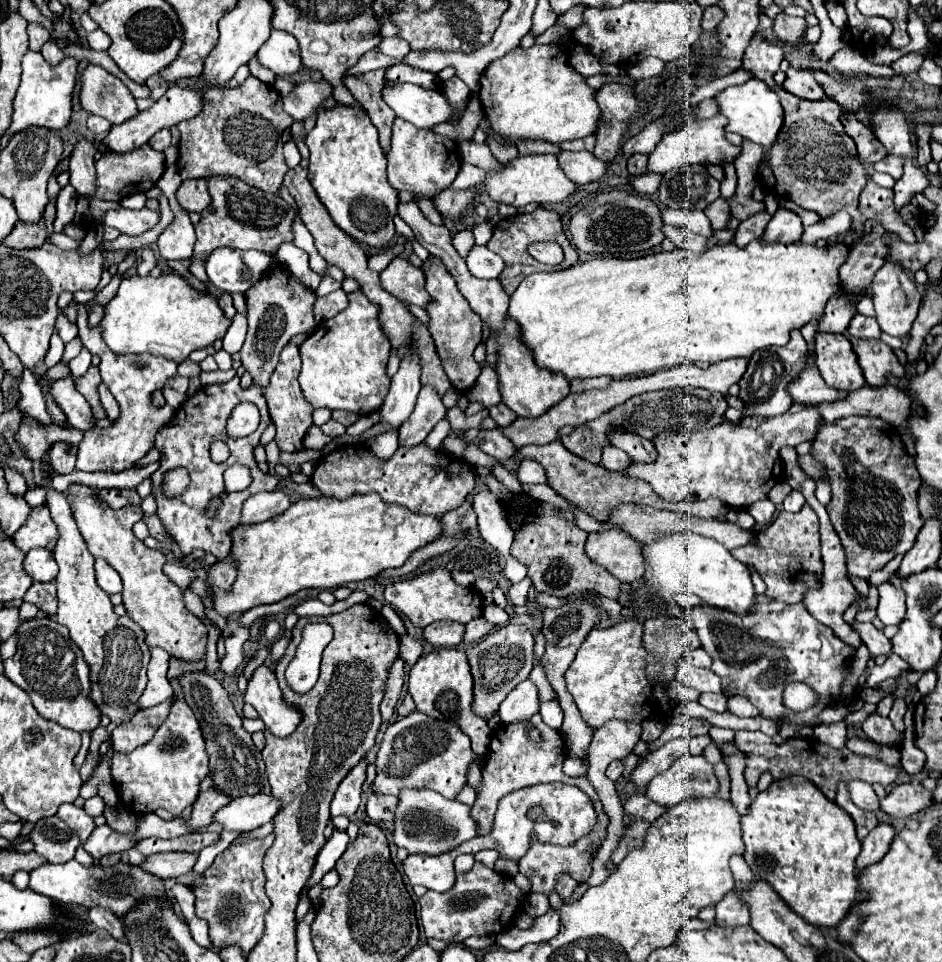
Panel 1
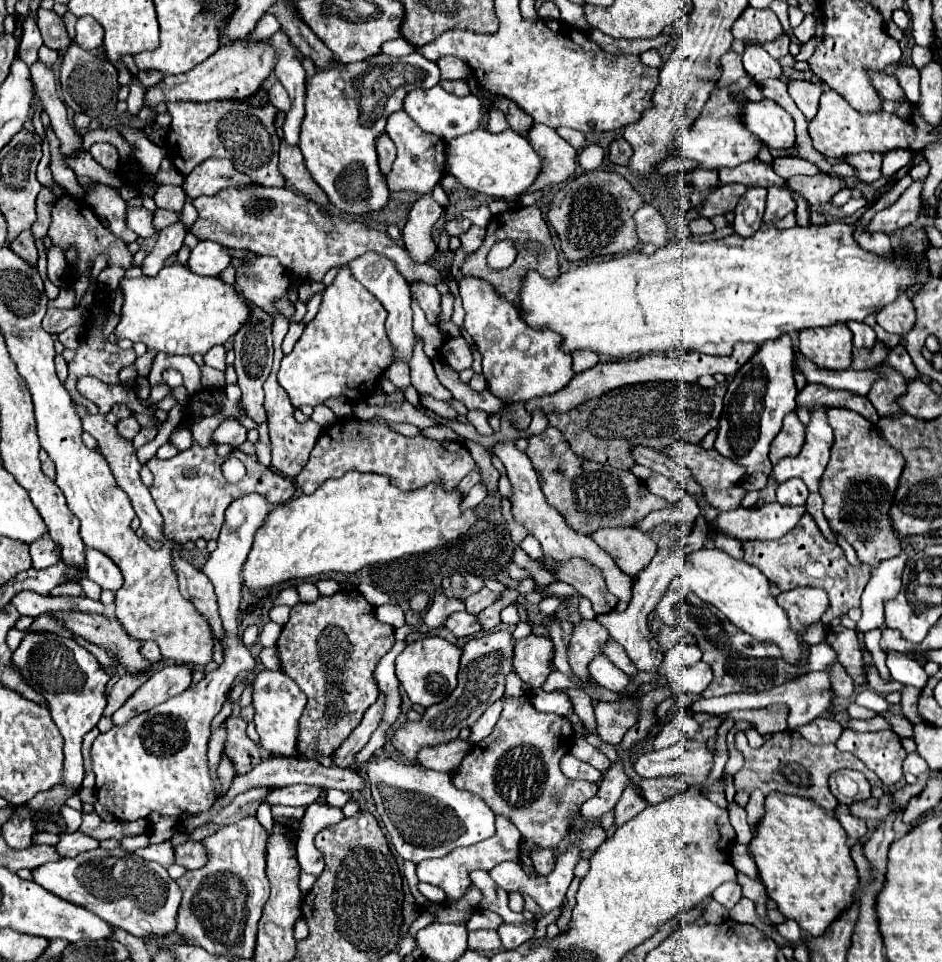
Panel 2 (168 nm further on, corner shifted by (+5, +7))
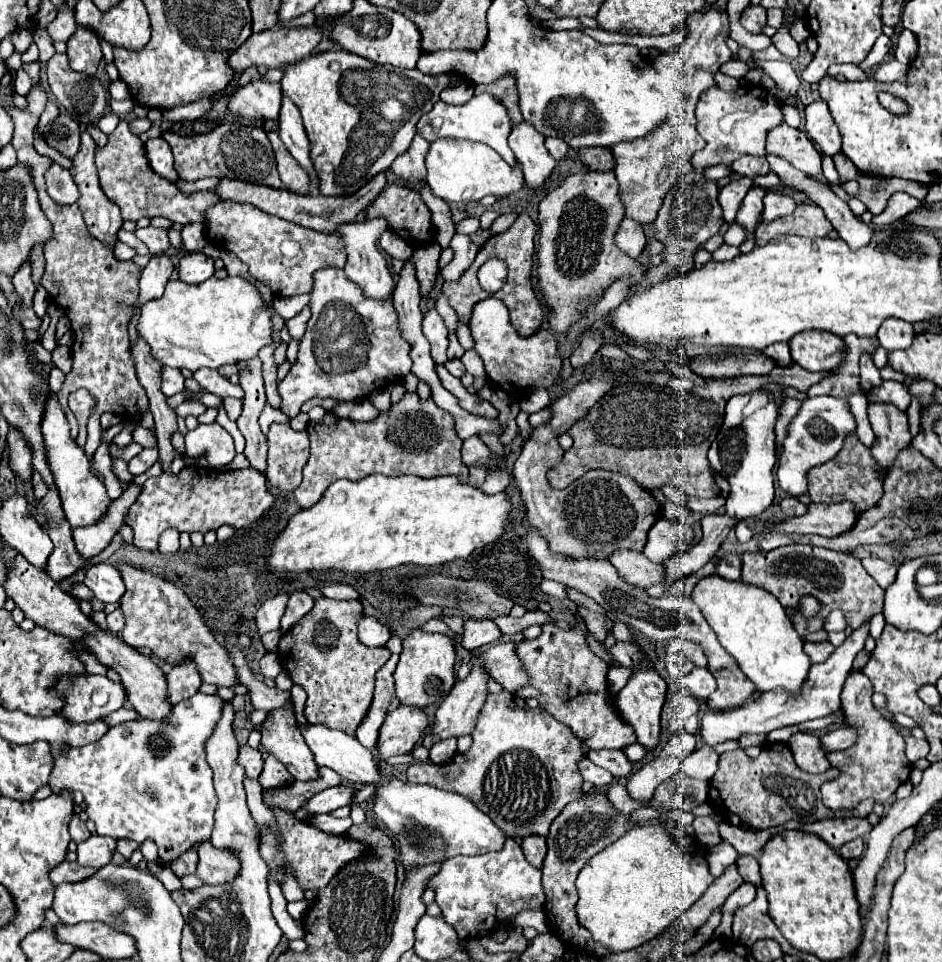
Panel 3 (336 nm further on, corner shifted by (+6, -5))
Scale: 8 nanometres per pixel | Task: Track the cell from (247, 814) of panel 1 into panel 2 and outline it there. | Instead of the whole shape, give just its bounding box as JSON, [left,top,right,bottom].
[267,785,323,807]

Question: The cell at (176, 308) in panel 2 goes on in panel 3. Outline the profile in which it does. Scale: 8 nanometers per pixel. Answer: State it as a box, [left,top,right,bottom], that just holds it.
[136,277,272,369]

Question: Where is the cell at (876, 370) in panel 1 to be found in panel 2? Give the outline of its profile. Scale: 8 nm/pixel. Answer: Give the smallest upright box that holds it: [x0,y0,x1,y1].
[867,367,907,419]

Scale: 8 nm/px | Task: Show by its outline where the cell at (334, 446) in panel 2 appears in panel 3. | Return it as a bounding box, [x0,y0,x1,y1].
[294,393,468,507]

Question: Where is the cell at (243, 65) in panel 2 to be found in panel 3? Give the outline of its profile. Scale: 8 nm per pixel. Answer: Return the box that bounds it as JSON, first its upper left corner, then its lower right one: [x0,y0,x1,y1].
[228,25,322,73]

